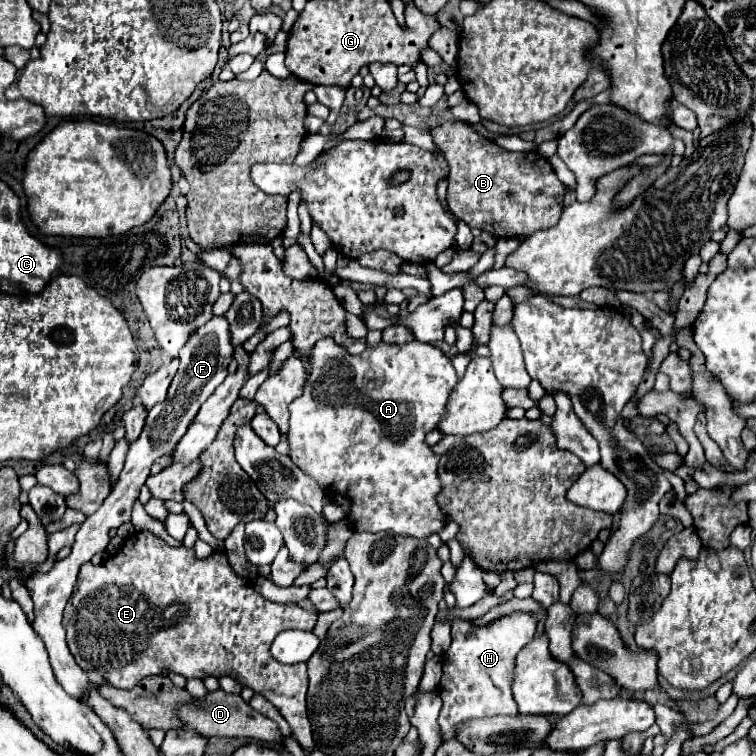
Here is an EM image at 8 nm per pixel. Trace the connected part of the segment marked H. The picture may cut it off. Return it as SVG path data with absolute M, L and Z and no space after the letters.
M510 614L482 628L472 628L468 620L452 622L452 644L442 656L444 678L440 682L444 706L438 722L444 740L454 738L460 722L496 714L518 714L510 692L510 668L514 668L514 656L534 638L534 632L536 620L526 614Z

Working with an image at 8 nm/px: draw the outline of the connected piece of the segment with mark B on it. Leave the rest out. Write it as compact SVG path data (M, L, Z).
M446 122L432 130L432 138L434 144L442 148L446 162L450 166L448 196L446 196L448 208L456 218L464 220L470 228L480 228L498 238L512 238L512 236L530 236L536 230L552 228L560 220L564 208L558 202L558 198L566 196L566 186L558 180L550 162L538 152L508 152L488 142L484 136L474 132L464 122Z

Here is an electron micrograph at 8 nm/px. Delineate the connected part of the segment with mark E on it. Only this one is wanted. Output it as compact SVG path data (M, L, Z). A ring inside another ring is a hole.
M136 532L124 542L122 550L110 556L104 564L94 566L88 562L80 568L62 624L66 628L68 648L78 666L100 672L112 686L130 690L142 678L158 676L164 670L200 680L206 676L232 676L242 686L252 688L256 694L262 694L268 702L272 702L288 720L300 746L310 752L314 750L314 740L306 705L307 664L280 664L270 656L270 644L282 630L312 630L316 618L316 612L308 612L298 604L276 604L266 600L248 580L232 572L224 552L214 552L212 556L200 560L192 548L174 548L152 532Z

